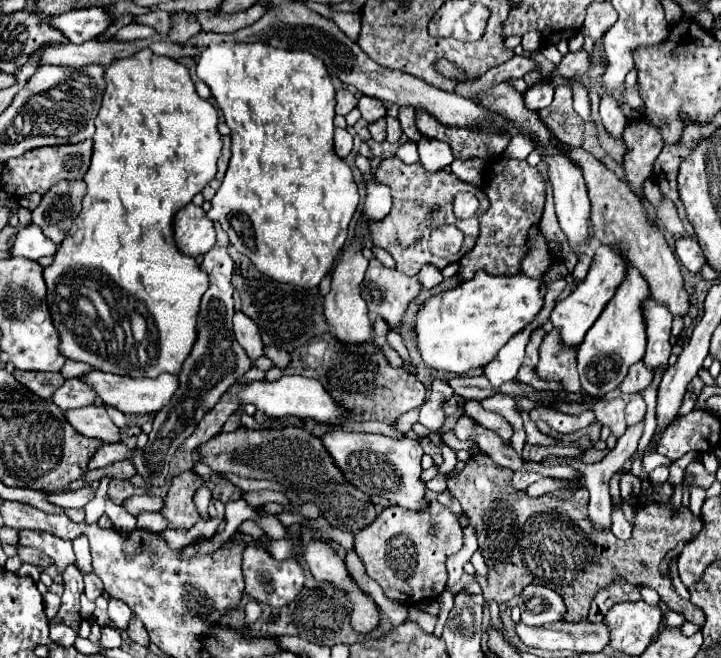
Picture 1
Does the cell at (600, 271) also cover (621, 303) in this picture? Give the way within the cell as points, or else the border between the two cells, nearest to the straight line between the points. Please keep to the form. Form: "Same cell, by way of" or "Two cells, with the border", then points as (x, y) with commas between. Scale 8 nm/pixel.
Two cells, with the border (590, 328), (604, 312), (604, 307), (608, 304), (608, 301), (612, 300), (618, 285), (624, 280), (627, 262)

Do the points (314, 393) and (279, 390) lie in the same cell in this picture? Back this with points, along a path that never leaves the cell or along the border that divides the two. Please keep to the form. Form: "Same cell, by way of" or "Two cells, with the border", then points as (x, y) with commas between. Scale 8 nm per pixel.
Same cell, by way of (297, 393)

